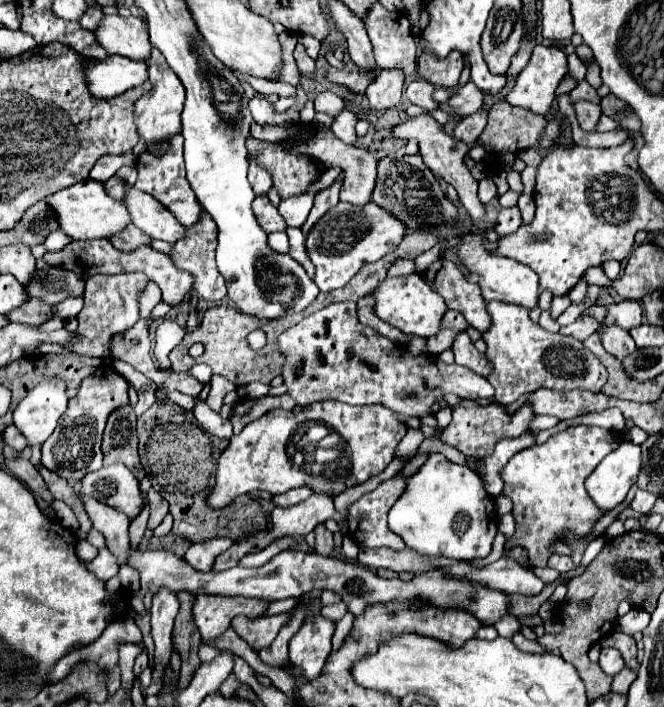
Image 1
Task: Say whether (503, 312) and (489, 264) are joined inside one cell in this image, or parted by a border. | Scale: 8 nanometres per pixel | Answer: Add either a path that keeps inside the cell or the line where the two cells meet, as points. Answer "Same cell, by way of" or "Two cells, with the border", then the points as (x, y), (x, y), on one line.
Two cells, with the border (486, 302), (502, 301), (503, 303), (512, 303), (513, 305), (520, 305), (521, 307), (525, 307), (525, 309), (527, 309), (527, 311), (529, 312)

